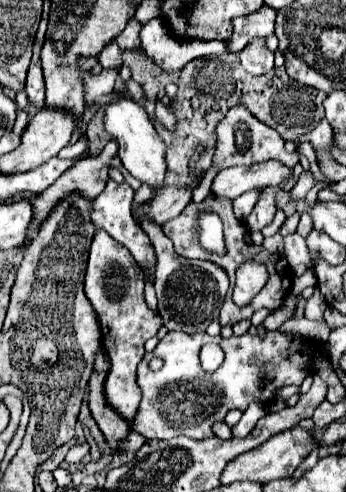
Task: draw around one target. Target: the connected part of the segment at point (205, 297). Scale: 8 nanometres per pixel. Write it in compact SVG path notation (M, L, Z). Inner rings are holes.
M143 218L141 220L141 228L149 234L151 244L157 252L157 272L155 272L155 292L157 292L157 300L159 300L159 314L163 318L163 326L169 330L183 330L189 332L189 328L207 328L215 318L219 318L219 310L225 302L225 294L229 288L229 276L225 272L225 268L221 270L217 264L207 262L207 260L187 260L175 254L173 250L173 242L163 234L163 230L159 226L155 226L151 220Z

